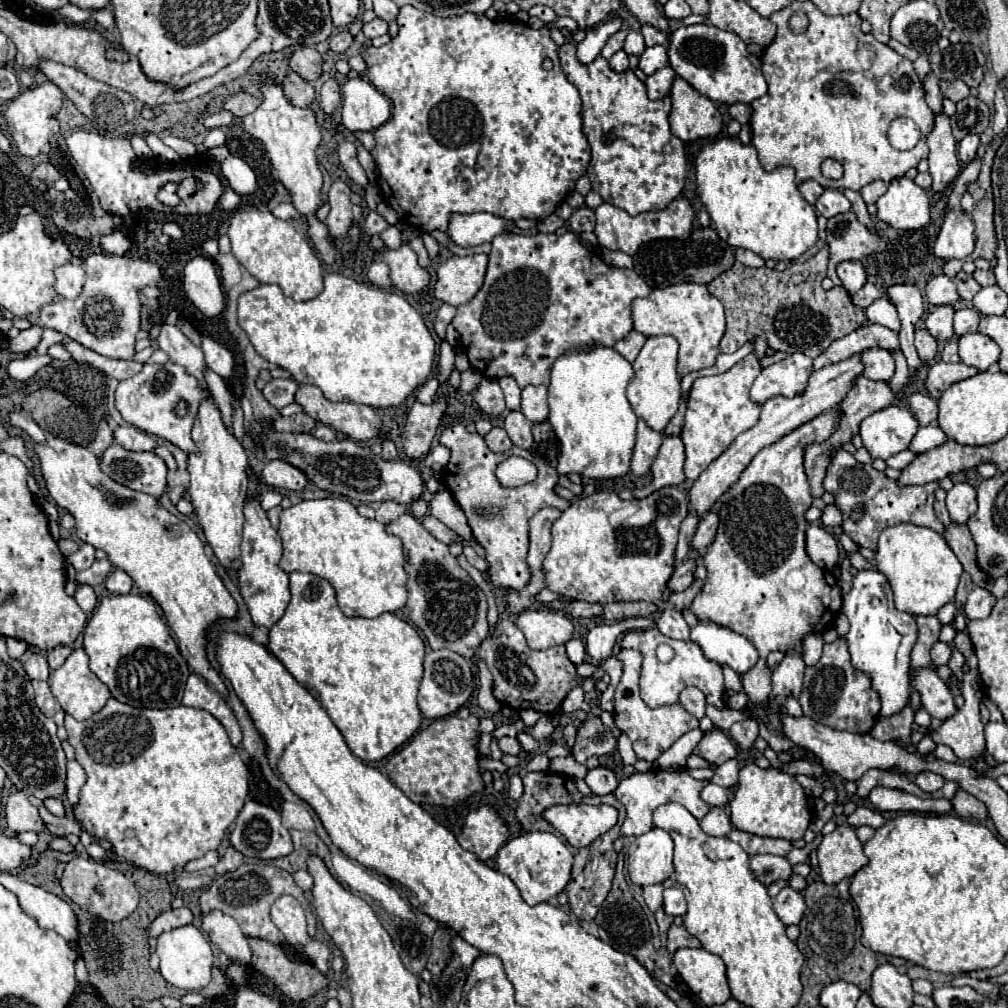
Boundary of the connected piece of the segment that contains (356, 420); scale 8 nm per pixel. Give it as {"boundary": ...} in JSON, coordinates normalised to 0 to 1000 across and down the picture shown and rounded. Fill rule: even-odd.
{"boundary":[[[297,383],[293,397],[311,417],[324,421],[354,438],[364,438],[380,431],[378,415],[374,407],[366,403],[352,399],[328,399],[314,383]]]}

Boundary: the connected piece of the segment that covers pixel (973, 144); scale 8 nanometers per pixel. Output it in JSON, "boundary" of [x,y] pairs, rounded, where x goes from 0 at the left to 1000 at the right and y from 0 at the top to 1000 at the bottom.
{"boundary":[[[959,133],[959,137],[955,137],[955,139],[949,143],[951,159],[953,159],[955,163],[961,163],[961,161],[967,157],[969,147],[971,147],[971,135],[969,135],[969,133]]]}

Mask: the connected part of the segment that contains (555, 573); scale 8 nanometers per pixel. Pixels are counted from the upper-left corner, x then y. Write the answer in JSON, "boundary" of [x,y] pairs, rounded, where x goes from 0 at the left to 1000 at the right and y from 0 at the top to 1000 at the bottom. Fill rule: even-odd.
{"boundary":[[[672,482],[656,484],[638,496],[616,496],[610,488],[590,488],[566,498],[549,520],[549,540],[539,556],[541,583],[547,587],[580,597],[656,597],[662,577],[670,563],[670,544],[674,520],[684,508],[684,494]]]}

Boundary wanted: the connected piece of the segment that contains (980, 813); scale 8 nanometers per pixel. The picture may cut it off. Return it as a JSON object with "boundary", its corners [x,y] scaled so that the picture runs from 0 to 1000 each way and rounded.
{"boundary":[[[951,784],[949,790],[943,794],[945,796],[945,804],[953,810],[953,812],[959,812],[959,813],[967,813],[967,815],[975,815],[981,806],[979,806],[979,800],[969,794],[967,790]]]}

